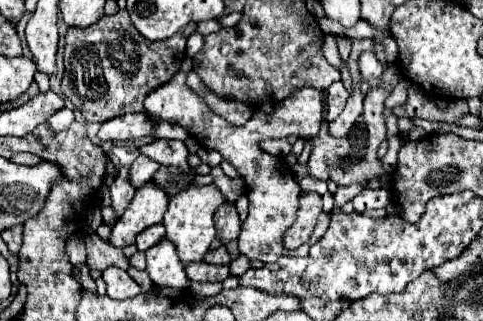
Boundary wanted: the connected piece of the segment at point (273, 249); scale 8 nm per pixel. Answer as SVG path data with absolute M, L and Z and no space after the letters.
M189 58L185 60L183 68L163 86L159 86L155 92L151 92L145 100L145 110L161 120L175 122L183 128L187 128L205 148L217 150L223 160L227 160L231 166L237 168L237 172L247 182L247 198L249 198L249 216L241 226L239 234L239 252L245 254L249 260L259 260L263 264L275 262L279 256L307 256L309 248L327 232L329 228L329 214L321 212L319 224L315 226L311 238L307 244L299 246L297 250L287 250L283 246L283 236L287 228L297 220L299 210L299 194L301 188L297 180L293 180L291 166L281 158L267 154L261 148L261 140L265 138L285 138L285 136L315 136L319 132L319 126L323 122L323 94L315 88L301 88L295 92L295 96L289 96L287 100L279 102L275 106L275 112L265 114L261 110L253 112L251 120L245 126L231 126L229 122L215 116L201 100L191 92L185 84L185 74L191 70Z

